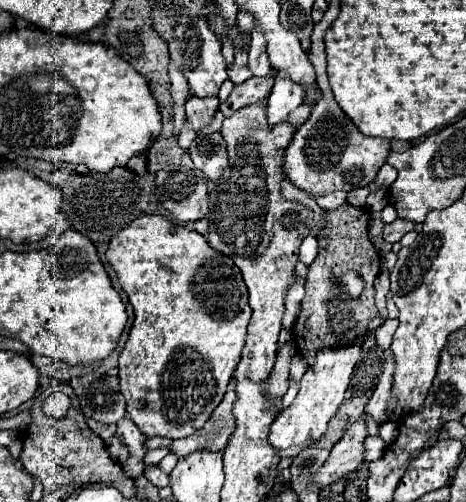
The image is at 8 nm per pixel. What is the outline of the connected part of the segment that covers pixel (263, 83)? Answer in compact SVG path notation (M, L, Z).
M271 69L269 77L253 76L242 84L235 85L229 95L229 101L220 104L219 109L221 113L225 117L229 117L235 109L251 105L255 101L259 101L259 99L267 98L273 87L275 75L277 75L275 69Z

